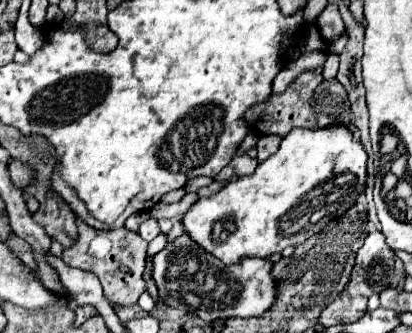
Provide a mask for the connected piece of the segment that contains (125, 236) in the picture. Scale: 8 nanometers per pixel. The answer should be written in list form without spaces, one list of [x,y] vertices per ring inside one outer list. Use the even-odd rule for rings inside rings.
[[[77,218],[77,230],[79,230],[79,236],[73,242],[73,246],[63,248],[63,254],[61,254],[63,262],[73,266],[73,268],[81,268],[81,270],[93,272],[101,280],[103,294],[109,300],[109,304],[113,304],[113,306],[133,306],[133,304],[137,304],[139,296],[145,292],[143,270],[145,270],[145,258],[147,258],[147,242],[139,236],[139,232],[127,230],[125,226],[111,228],[111,230],[95,230],[89,224],[85,224],[81,218]],[[97,234],[103,234],[103,236],[107,236],[113,242],[113,246],[111,246],[111,250],[109,250],[109,254],[105,258],[93,258],[87,252],[89,242]]]

